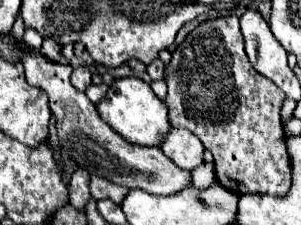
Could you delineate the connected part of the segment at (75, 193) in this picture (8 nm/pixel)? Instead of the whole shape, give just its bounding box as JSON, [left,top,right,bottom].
[68,167,90,209]

